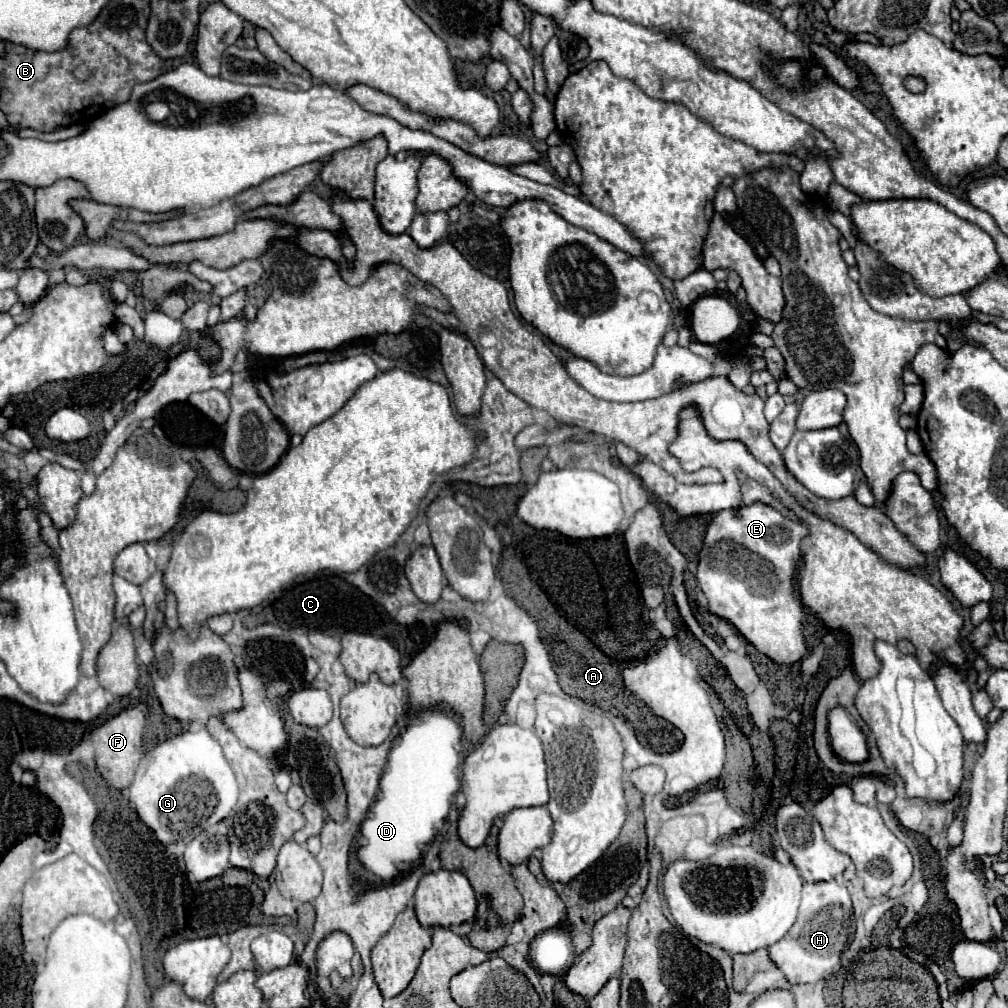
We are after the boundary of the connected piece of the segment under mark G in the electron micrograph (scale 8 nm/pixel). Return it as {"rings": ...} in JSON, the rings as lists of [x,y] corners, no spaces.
{"rings":[[[208,730],[184,732],[156,744],[140,760],[130,784],[130,804],[164,844],[192,842],[200,830],[224,820],[236,806],[236,798],[238,784],[234,772]]]}

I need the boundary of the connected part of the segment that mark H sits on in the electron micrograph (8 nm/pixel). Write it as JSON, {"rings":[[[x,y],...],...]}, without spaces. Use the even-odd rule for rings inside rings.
{"rings":[[[832,882],[804,884],[798,920],[790,932],[768,948],[774,964],[784,972],[790,984],[824,980],[840,962],[840,954],[848,948],[854,930],[854,912],[846,886]]]}

